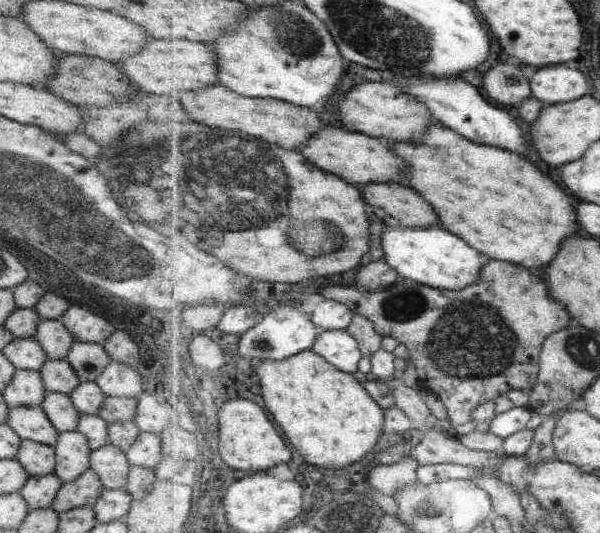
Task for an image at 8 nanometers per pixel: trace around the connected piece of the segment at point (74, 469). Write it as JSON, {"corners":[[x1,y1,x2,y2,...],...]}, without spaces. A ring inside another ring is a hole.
{"corners":[[76,430,57,433,57,442,53,448,54,475,62,483,73,481,88,468,90,449,85,437]]}

